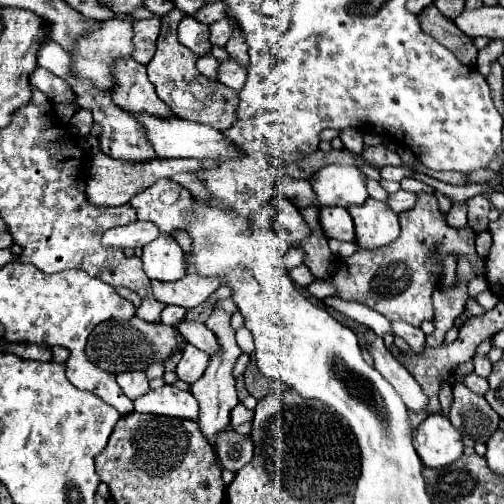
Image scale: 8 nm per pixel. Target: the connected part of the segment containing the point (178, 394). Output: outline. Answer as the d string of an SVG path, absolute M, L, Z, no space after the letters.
M163 384L157 390L149 390L135 402L135 412L177 416L177 418L197 418L197 400L191 392L179 390L173 384Z

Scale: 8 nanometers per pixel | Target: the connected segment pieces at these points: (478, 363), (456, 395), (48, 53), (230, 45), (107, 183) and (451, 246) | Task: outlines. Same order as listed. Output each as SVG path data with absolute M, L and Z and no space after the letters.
M475 356L473 358L473 364L475 364L475 374L487 378L491 374L491 362L489 362L489 356Z
M455 382L449 420L463 436L475 442L487 442L495 434L501 418L489 408L483 396L471 392L463 382Z
M47 40L39 54L39 66L69 80L69 54L53 40Z
M227 16L227 20L231 22L231 28L233 28L233 36L229 38L229 42L227 42L227 52L229 52L229 56L231 58L235 58L235 60L239 60L243 66L247 66L247 42L245 42L245 38L243 38L243 32L239 30L239 24L235 24L229 16Z
M103 152L91 156L89 168L87 168L87 202L93 206L121 206L127 204L133 196L133 192L139 192L141 188L153 184L159 178L173 178L179 172L195 173L200 170L198 161L189 158L169 158L169 160L149 160L145 164L125 164L121 160L115 160L111 156L105 156Z
M419 192L417 204L399 215L401 233L387 246L375 250L357 250L353 256L343 258L329 282L337 288L337 296L343 300L361 302L381 312L389 322L407 322L421 326L425 320L433 320L431 294L439 284L443 254L465 256L475 262L475 234L471 228L451 228L445 216L439 212L437 198L433 194Z

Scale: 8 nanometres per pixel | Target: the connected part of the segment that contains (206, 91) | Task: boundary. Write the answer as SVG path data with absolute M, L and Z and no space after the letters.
M173 10L163 16L161 20L161 34L157 40L157 52L153 60L147 64L149 82L155 84L157 96L169 106L169 110L179 116L193 122L209 124L217 130L225 130L235 120L235 108L237 108L237 92L233 88L227 88L221 82L209 80L195 68L195 54L189 52L179 40L177 40L177 26L181 16L185 16L181 10Z

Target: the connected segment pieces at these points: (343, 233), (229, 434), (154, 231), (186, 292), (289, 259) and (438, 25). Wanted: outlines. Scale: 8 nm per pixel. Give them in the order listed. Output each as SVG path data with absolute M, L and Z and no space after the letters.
M339 206L321 208L321 226L329 238L355 242L355 226L347 208Z
M225 428L215 438L215 452L223 468L237 472L253 458L253 440L251 436L243 436L233 428Z
M135 220L127 226L115 226L101 234L101 244L107 248L143 248L159 236L159 228L153 222Z
M187 274L177 282L159 282L151 280L153 296L163 304L177 304L183 308L195 308L207 300L211 292L220 286L219 278L201 278Z
M289 248L289 250L285 252L285 256L283 256L285 270L303 264L303 260L305 260L305 250L303 250L303 248Z
M433 4L427 6L419 18L421 18L421 28L425 32L429 32L445 48L449 48L463 64L473 66L477 62L479 50L477 50L473 38L463 34L459 28L455 28L455 24L447 16L443 16Z

